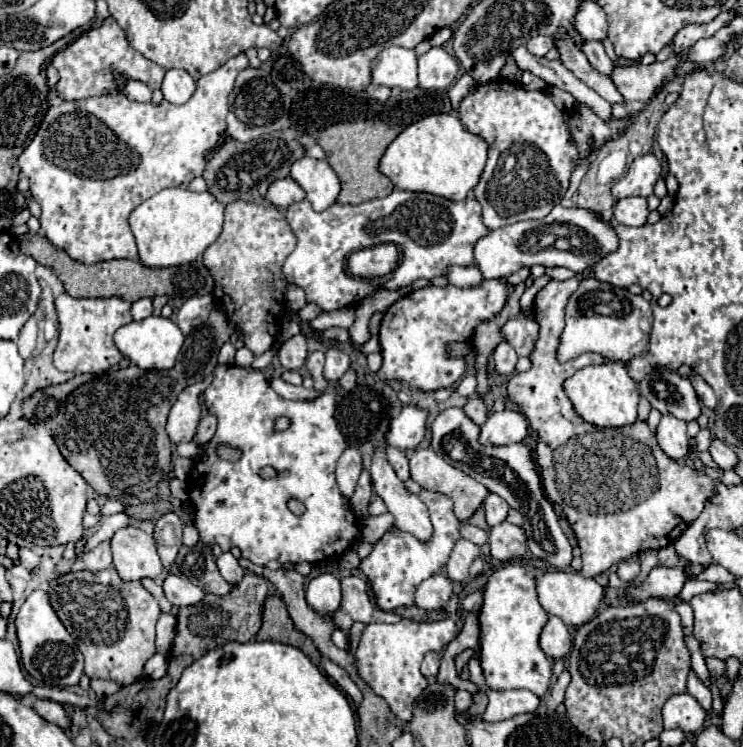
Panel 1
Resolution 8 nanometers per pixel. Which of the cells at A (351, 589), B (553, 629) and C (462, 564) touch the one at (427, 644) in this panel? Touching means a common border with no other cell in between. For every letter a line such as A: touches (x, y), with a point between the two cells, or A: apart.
A: touches (384, 622)
B: apart
C: apart

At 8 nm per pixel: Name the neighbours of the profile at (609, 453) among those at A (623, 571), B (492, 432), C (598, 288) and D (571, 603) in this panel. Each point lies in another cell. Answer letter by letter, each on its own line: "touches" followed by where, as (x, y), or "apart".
A: touches (624, 560)
B: touches (524, 416)
C: touches (563, 330)
D: touches (586, 576)

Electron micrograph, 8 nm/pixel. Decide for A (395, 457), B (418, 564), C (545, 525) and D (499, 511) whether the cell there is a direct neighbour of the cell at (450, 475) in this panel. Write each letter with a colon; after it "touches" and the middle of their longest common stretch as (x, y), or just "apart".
A: touches (409, 466)
B: touches (448, 498)
C: touches (460, 469)
D: touches (484, 499)

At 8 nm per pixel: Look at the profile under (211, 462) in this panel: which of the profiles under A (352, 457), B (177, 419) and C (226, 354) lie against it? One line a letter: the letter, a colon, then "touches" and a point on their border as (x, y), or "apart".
A: touches (335, 475)
B: touches (204, 390)
C: touches (225, 365)

